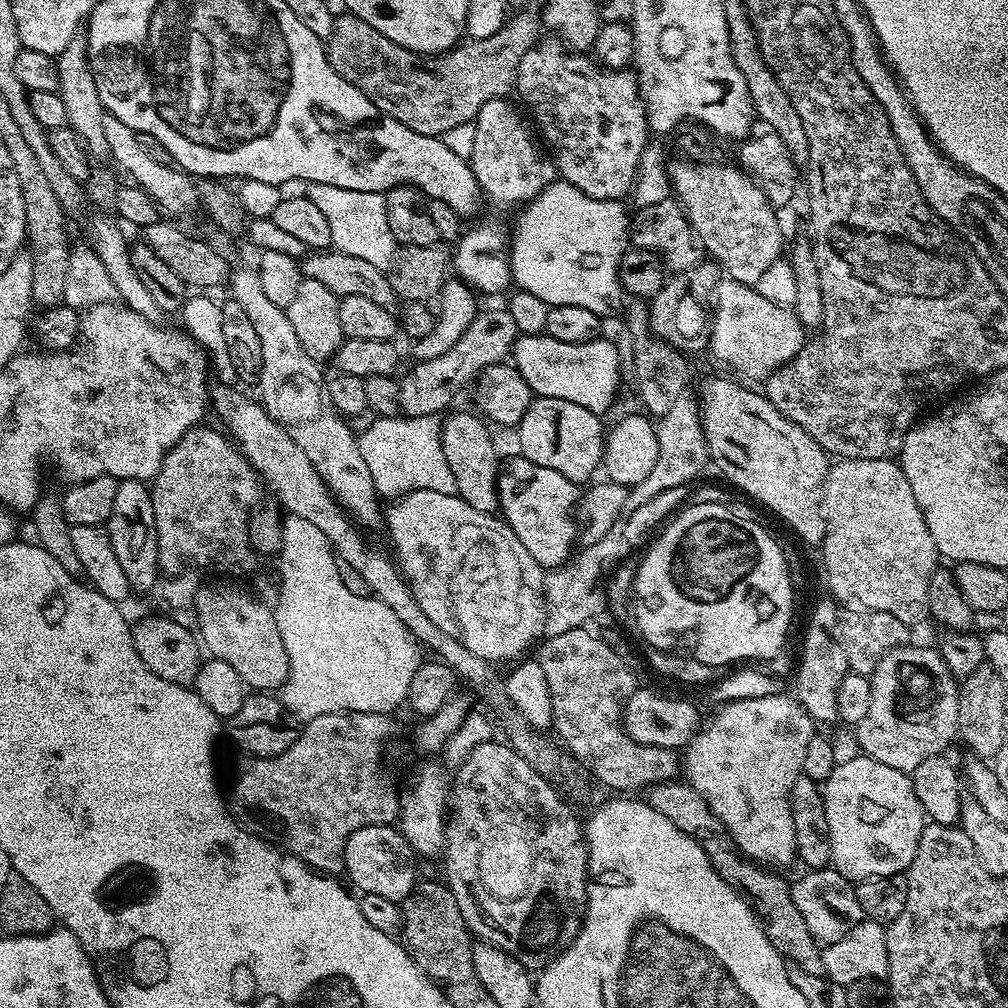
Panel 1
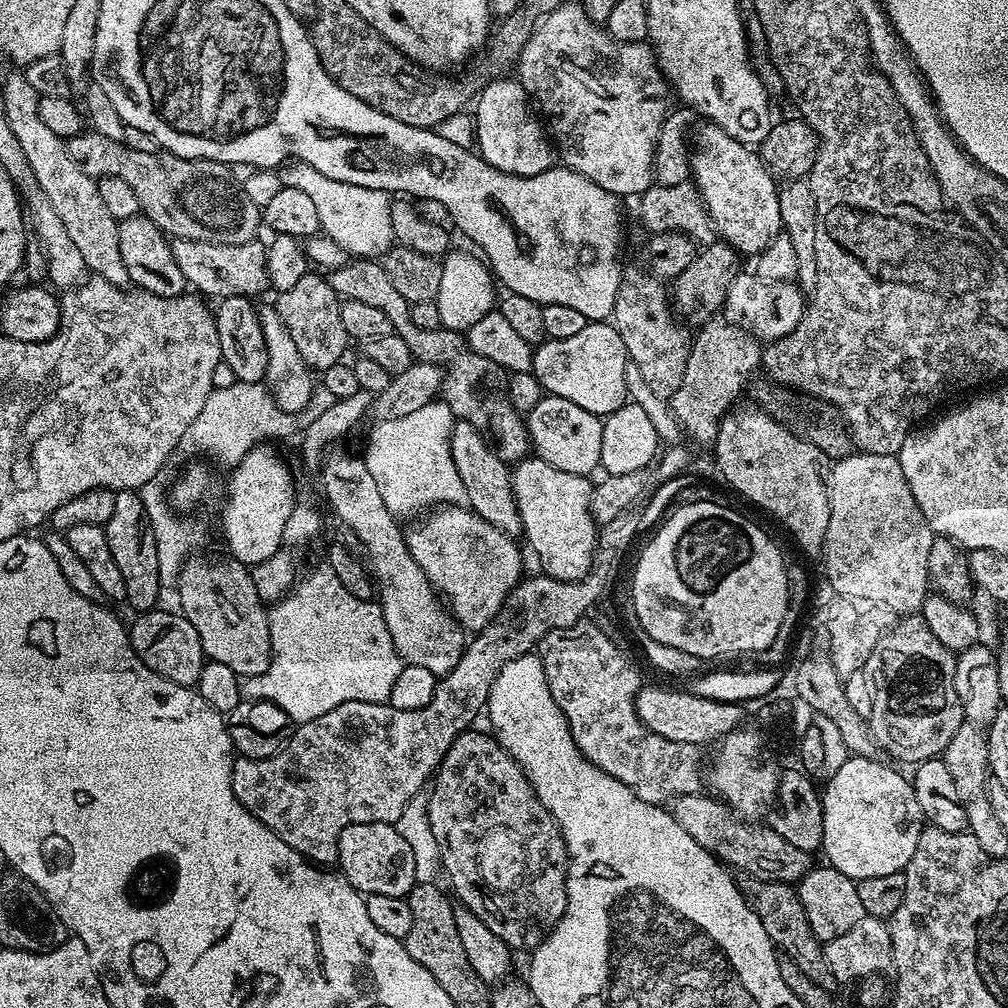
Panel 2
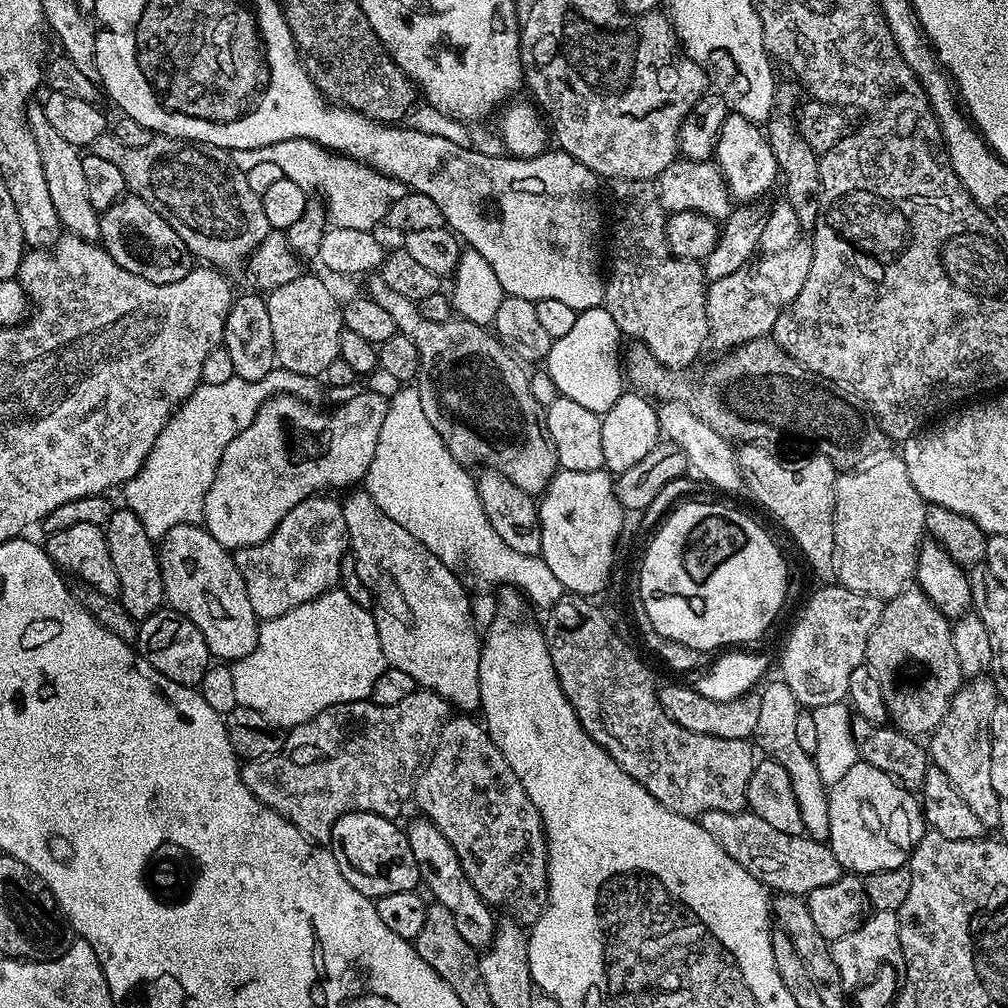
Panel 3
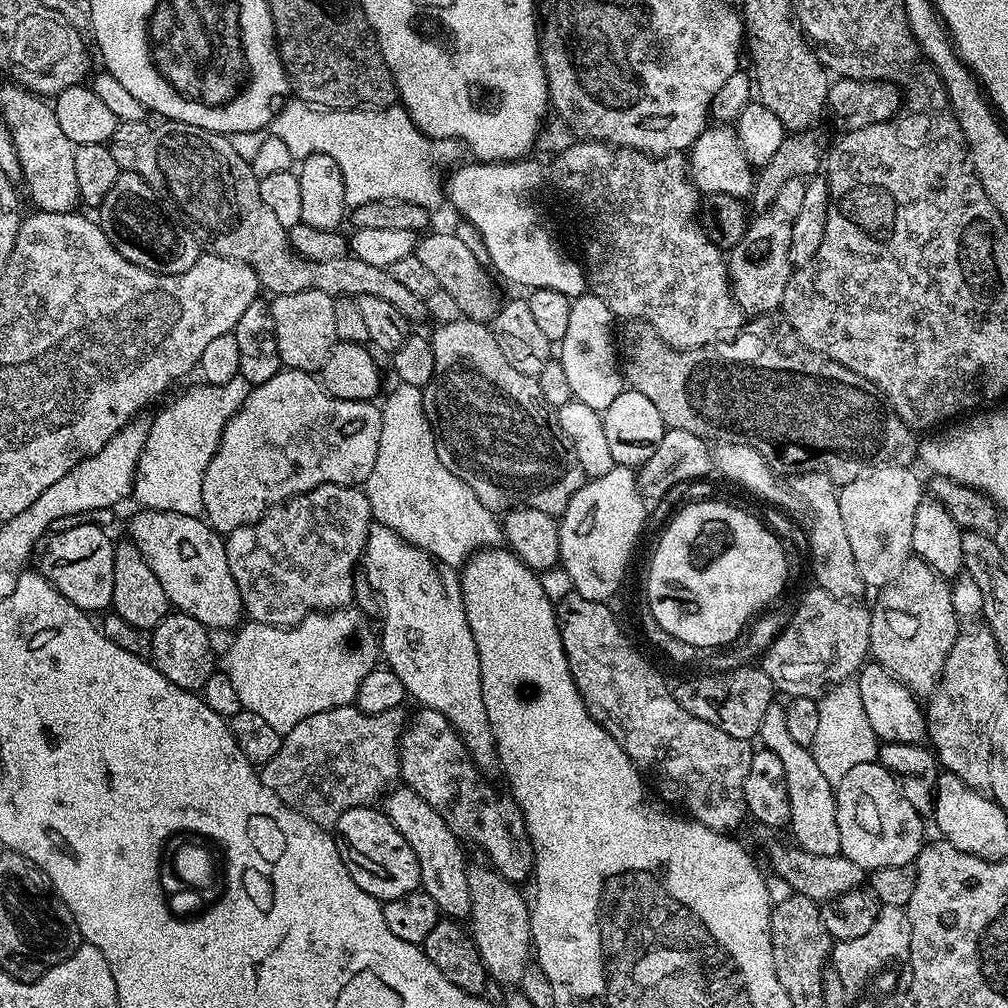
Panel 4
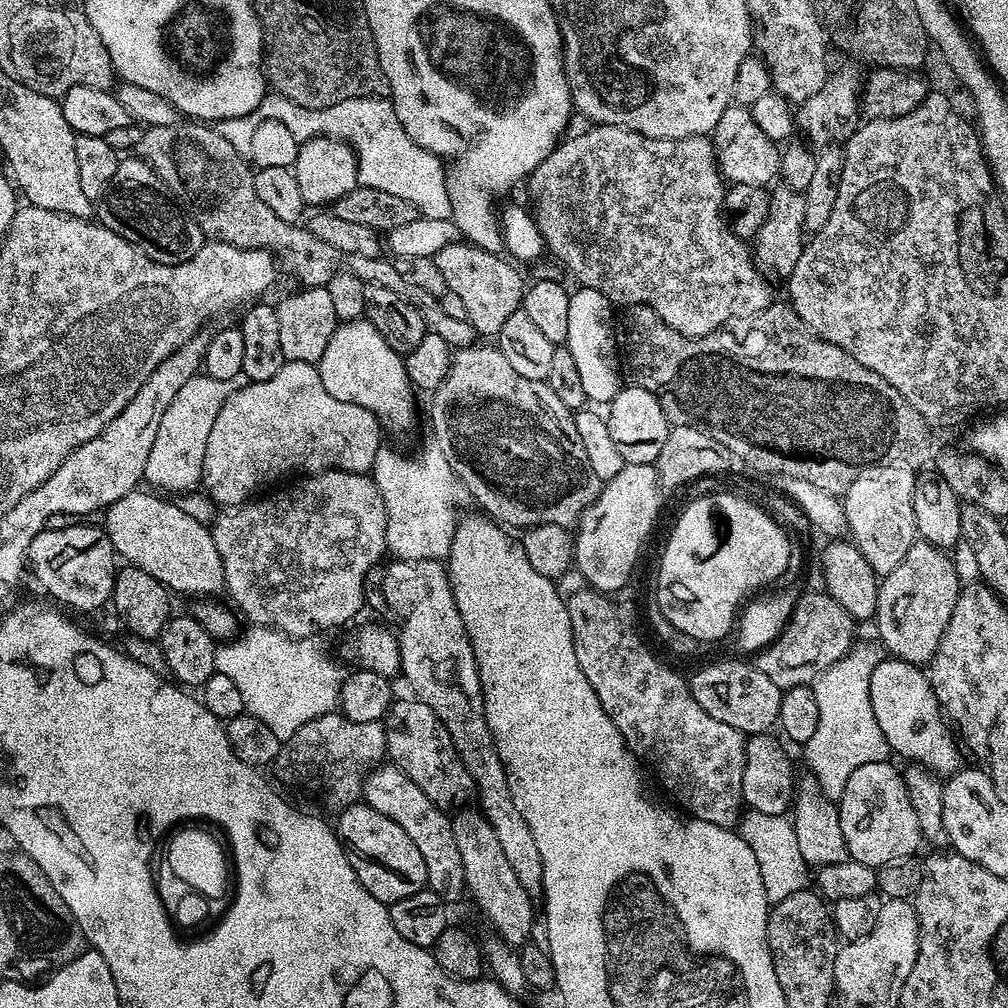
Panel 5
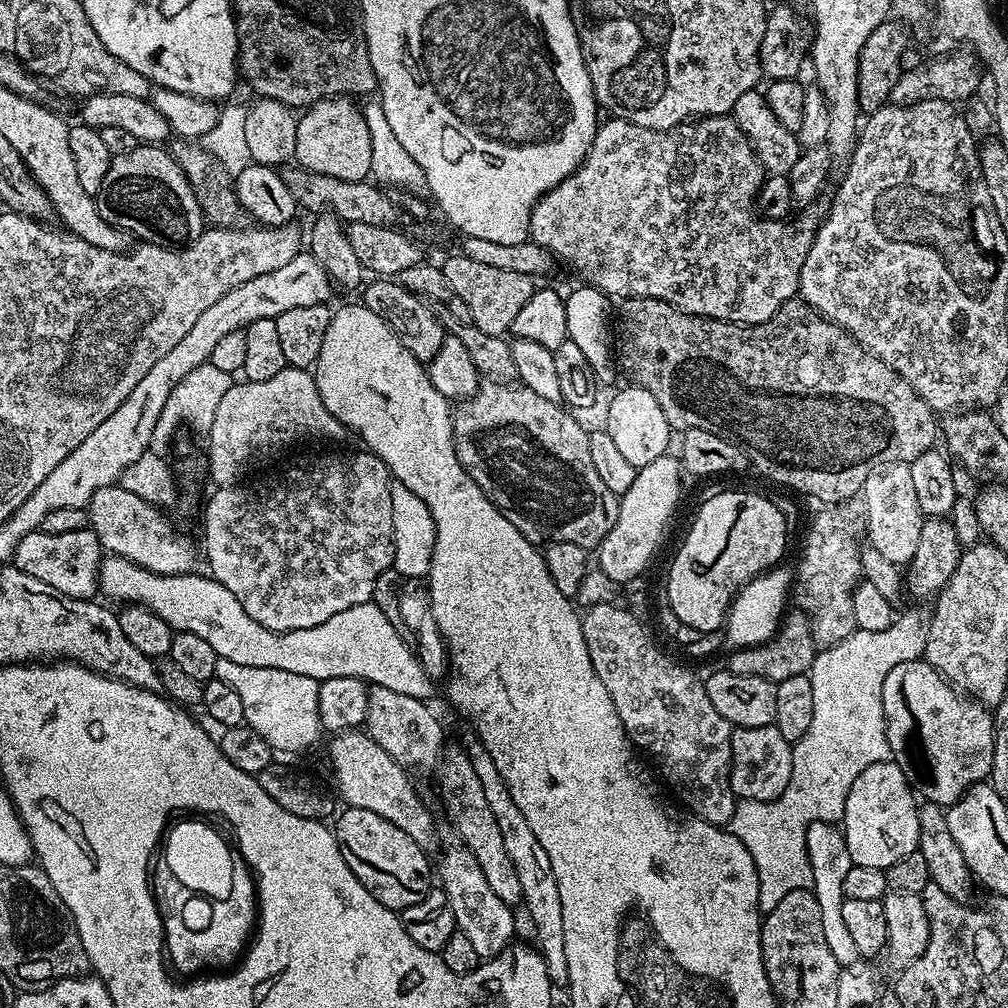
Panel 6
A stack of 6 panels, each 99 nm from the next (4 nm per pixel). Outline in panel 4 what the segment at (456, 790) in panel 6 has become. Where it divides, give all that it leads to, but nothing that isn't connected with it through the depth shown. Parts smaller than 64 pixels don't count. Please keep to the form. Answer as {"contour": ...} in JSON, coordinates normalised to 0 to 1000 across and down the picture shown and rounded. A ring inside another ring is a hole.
{"contour":[[[465,856],[464,874],[466,875],[466,928],[485,969],[496,976],[515,977],[518,962],[526,955],[529,947],[528,907],[525,894],[515,885],[513,878],[502,872],[483,856]]]}

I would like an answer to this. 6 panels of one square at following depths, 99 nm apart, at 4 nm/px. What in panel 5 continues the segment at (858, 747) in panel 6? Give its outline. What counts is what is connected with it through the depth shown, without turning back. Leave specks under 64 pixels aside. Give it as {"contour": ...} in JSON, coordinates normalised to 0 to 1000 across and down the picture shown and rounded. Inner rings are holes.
{"contour":[[[850,638],[827,661],[817,666],[808,680],[812,692],[812,721],[808,723],[808,732],[797,739],[796,746],[802,753],[801,765],[813,778],[813,782],[825,795],[832,796],[839,784],[839,776],[843,776],[843,768],[851,764],[859,756],[875,756],[886,749],[885,741],[879,736],[879,728],[875,728],[875,720],[871,720],[871,712],[867,712],[867,700],[863,696],[863,669],[867,669],[867,661],[875,654],[875,643],[872,638]],[[742,804],[734,811],[732,824],[740,839],[748,843],[748,851],[752,851],[752,863],[756,863],[756,879],[760,879],[763,898],[776,895],[776,891],[784,891],[784,887],[792,887],[803,880],[804,861],[792,843],[788,819],[781,809],[769,810]]]}

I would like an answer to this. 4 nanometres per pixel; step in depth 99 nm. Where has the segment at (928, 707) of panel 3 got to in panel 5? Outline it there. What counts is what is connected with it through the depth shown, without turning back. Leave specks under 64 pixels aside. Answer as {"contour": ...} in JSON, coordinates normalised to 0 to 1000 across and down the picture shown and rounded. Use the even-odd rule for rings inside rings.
{"contour":[[[910,535],[899,546],[899,554],[887,562],[873,575],[871,585],[871,601],[867,612],[872,638],[878,644],[881,643],[890,655],[898,655],[903,659],[917,661],[928,651],[931,641],[935,637],[935,629],[938,629],[938,621],[942,617],[942,611],[946,609],[946,601],[952,596],[954,580],[947,565],[943,551],[938,545],[931,544],[921,537]]]}

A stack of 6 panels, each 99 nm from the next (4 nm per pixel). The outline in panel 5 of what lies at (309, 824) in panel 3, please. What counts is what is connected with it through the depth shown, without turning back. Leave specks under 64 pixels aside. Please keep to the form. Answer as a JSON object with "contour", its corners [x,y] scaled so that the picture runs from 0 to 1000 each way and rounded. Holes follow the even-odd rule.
{"contour":[[[330,704],[304,716],[278,739],[278,746],[272,755],[274,770],[286,782],[299,782],[306,790],[318,794],[325,802],[340,804],[346,798],[352,798],[358,793],[361,772],[382,753],[385,741],[380,717],[351,716],[336,705]]]}

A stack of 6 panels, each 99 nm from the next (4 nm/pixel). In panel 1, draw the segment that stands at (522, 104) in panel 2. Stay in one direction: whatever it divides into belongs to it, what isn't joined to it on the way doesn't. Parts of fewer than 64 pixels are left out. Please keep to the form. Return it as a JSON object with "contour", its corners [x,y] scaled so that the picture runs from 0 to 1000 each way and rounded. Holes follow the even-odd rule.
{"contour":[[[492,96],[478,105],[478,109],[472,114],[470,120],[470,153],[464,157],[468,164],[468,172],[483,197],[486,195],[500,204],[510,202],[516,204],[528,198],[540,187],[551,182],[554,172],[549,156],[543,152],[538,143],[537,145],[534,143],[513,107],[505,101],[506,99],[501,96]]]}

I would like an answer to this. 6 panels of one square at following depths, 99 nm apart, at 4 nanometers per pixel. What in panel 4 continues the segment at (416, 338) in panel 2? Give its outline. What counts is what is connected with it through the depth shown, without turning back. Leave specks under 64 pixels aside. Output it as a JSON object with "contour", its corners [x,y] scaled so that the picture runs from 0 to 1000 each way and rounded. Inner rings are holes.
{"contour":[[[459,315],[430,325],[430,329],[427,329],[427,336],[431,347],[431,371],[428,379],[421,385],[421,405],[425,408],[425,418],[429,421],[433,449],[438,462],[442,462],[446,470],[458,474],[458,478],[462,478],[462,482],[466,482],[466,486],[474,490],[474,498],[478,498],[478,502],[482,502],[490,510],[499,509],[505,502],[515,502],[538,506],[538,510],[555,513],[556,509],[562,506],[565,494],[569,494],[572,486],[580,480],[581,473],[577,466],[577,458],[573,458],[573,450],[569,450],[562,431],[558,431],[558,423],[554,419],[552,409],[542,399],[542,395],[538,395],[538,383],[535,376],[510,367],[510,364],[502,357],[502,352],[499,351],[489,326],[483,320]]]}

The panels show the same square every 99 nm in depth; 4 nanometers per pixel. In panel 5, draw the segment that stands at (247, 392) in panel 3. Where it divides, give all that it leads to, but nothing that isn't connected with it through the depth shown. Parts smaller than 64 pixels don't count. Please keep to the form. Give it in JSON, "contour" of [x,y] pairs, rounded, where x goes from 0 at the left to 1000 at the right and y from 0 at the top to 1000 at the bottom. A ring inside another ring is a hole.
{"contour":[[[242,370],[232,373],[229,379],[214,377],[203,371],[189,373],[158,417],[156,434],[145,458],[144,477],[157,483],[154,485],[167,486],[172,490],[191,487],[199,479],[202,448],[216,409],[229,389],[242,384],[245,379]]]}

